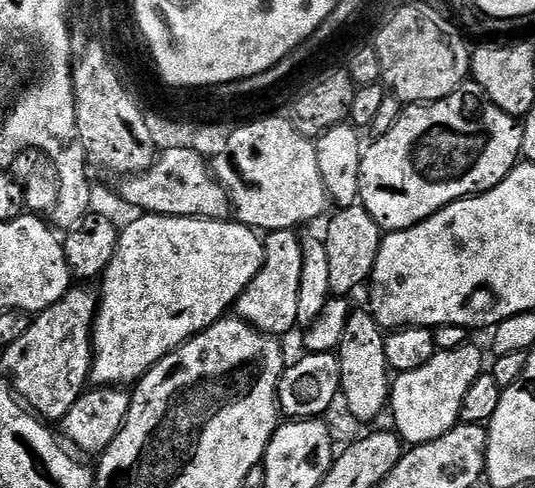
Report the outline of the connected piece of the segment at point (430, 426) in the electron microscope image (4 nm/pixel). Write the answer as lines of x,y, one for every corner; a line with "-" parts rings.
469,343
439,350
434,359
418,367
418,371
399,374
392,383
390,417
392,413
392,421
396,424
393,426
401,441
409,446
430,443
461,424
462,399
466,399
470,383
474,383
474,379
478,379
485,369
483,351
475,343

